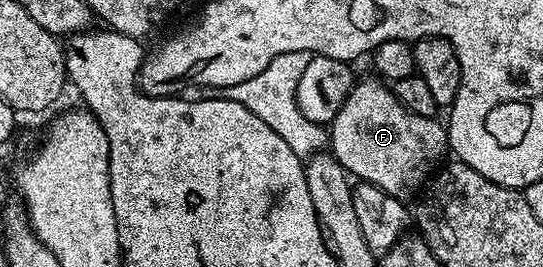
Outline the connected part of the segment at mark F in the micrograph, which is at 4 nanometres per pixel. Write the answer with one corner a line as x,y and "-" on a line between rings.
380,78
372,79
358,79
347,94
347,100
343,102
331,125
331,151
350,177
379,186
379,190
405,200
417,187
420,189
430,179
431,173
438,167
437,159
447,152
447,128
442,121
440,124
440,119
420,116
407,110
407,106
399,102
399,98
386,81

